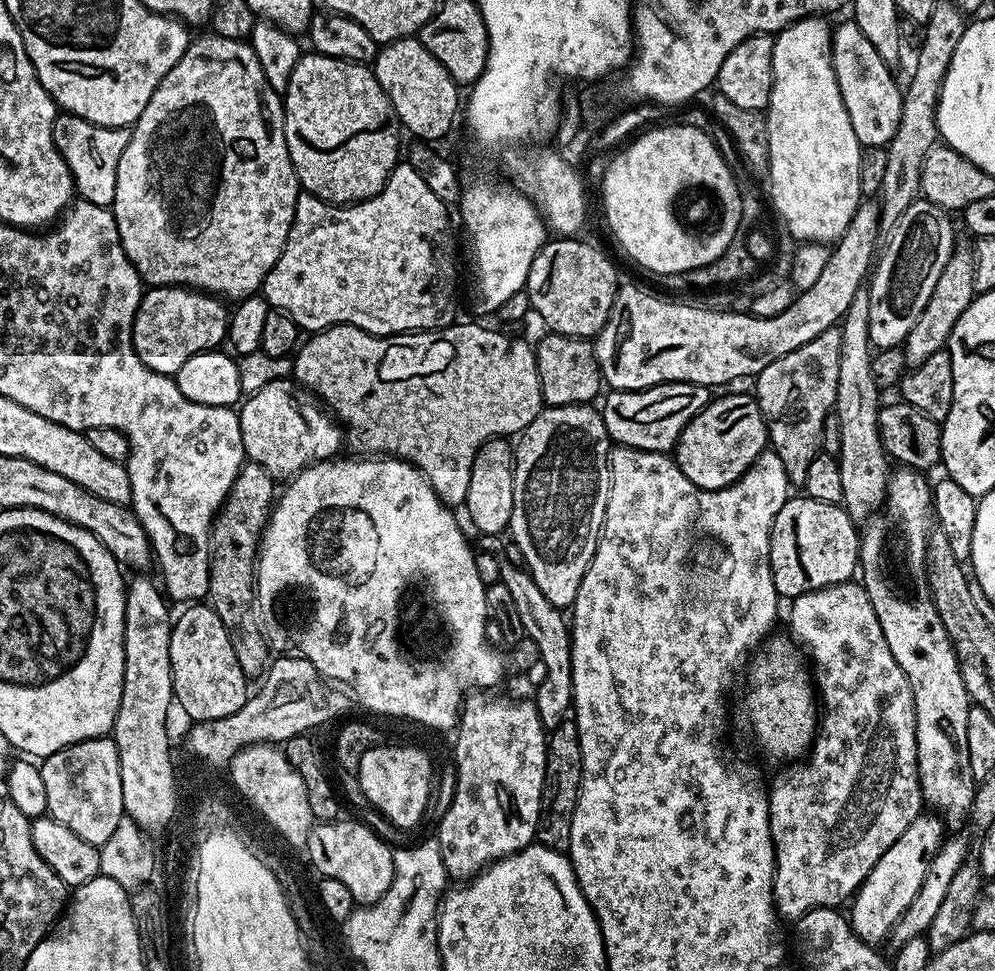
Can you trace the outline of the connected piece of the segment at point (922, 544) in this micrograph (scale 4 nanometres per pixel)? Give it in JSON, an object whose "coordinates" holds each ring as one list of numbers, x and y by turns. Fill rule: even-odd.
{"coordinates":[[907,466,901,467,899,470,891,473,888,481,888,495,884,498,884,503,879,512,875,513,863,525,862,539,860,542,860,562,858,565,859,571,864,572,862,583,870,602,874,606,874,614,878,614,878,626,882,626,882,634,886,638,886,646,890,646,890,654,894,654,894,662,898,662,898,666,908,675,908,681,912,687,912,697,914,698,914,710,916,711,916,773,920,775,920,795,923,803,928,804,929,809,935,810,942,817,945,825,952,830,960,830,960,828,969,819,972,810,972,793,974,791,974,781,970,774,970,754,966,754,966,718,970,701,968,699,968,691,962,682,962,674,960,667,956,661,956,652,952,648,950,638,946,634,946,626,942,624,942,618,936,609,936,603,932,597,932,591,928,585,928,533,930,531,930,513,932,512,932,488,930,484,924,481,925,473,920,470,913,470]]}

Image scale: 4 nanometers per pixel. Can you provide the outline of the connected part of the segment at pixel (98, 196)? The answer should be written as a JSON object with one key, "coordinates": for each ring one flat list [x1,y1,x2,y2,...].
{"coordinates":[[57,115,55,122,52,123,54,146,62,154,66,166,72,174,72,183,79,199,89,200,94,206,111,208,114,202,114,190,118,182,118,162,122,158,122,150,126,150,129,135,128,128,103,128,102,125,92,124,89,120,84,120,80,116]]}

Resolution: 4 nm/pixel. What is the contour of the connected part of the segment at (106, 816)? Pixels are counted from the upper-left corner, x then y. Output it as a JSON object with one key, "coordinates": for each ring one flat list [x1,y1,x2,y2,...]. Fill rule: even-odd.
{"coordinates":[[99,736,71,744,53,756,43,757,39,769,46,786,47,815,62,822,62,826,70,826,78,838,97,846,104,844,126,814,115,739]]}

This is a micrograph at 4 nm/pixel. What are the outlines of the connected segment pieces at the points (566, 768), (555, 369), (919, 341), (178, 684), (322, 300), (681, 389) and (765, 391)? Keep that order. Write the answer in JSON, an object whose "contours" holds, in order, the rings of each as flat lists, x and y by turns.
{"contours":[[[565,718,548,736,548,757,544,767,544,785,540,799,540,813,536,823,535,843,555,852,567,853,570,846,572,812,578,802,582,778,582,750,575,719]],[[547,334,535,345,536,350,536,373,540,379,540,399,545,405,557,408,567,404,593,403,596,395,601,395,602,377,600,367,596,361,596,354,593,345,587,339,578,336,561,336,559,334]],[[957,243,950,254,950,262,946,262,946,270,942,270,942,278,938,278,938,286,934,286,934,294,930,302,926,302,926,310,922,310,922,318,914,322,914,330,904,339,904,357,909,366,926,362,930,354,938,354,938,350,946,347,950,334,962,318,966,306,975,300,976,290,976,254,971,243]],[[192,602,187,605,188,608,181,616,175,617,172,625,172,633,170,634,170,670,172,671,172,694,178,708,181,708,186,715,189,716,189,721,206,721,220,718,226,718,227,715,232,715,238,710,242,710,242,706,250,697,250,689,248,690,249,681,246,679,242,666,238,666,238,658,234,654,234,646,230,642,230,633,226,630,226,626,222,622,222,618,218,618,218,614,208,602]],[[407,162,397,163,377,196,359,204,329,204,317,196,302,194,284,252,264,279,262,295,273,309,288,313,308,334,323,332,336,324,352,324,371,336,447,328,457,319,456,295,460,292,456,236,448,212,449,205,430,190,423,174]],[[656,384,640,392,609,391,602,415,609,437,617,445,647,452,671,453,684,427,710,403,707,384]],[[828,328,818,334,818,338,806,342,806,346,778,358,771,368,763,368,755,381,754,392,764,419,768,421,770,448,778,454,778,458,782,458,789,485,804,485,810,462,821,451,820,435,824,432,824,423,828,416,830,420,830,413,836,406,841,354,840,329]]]}

